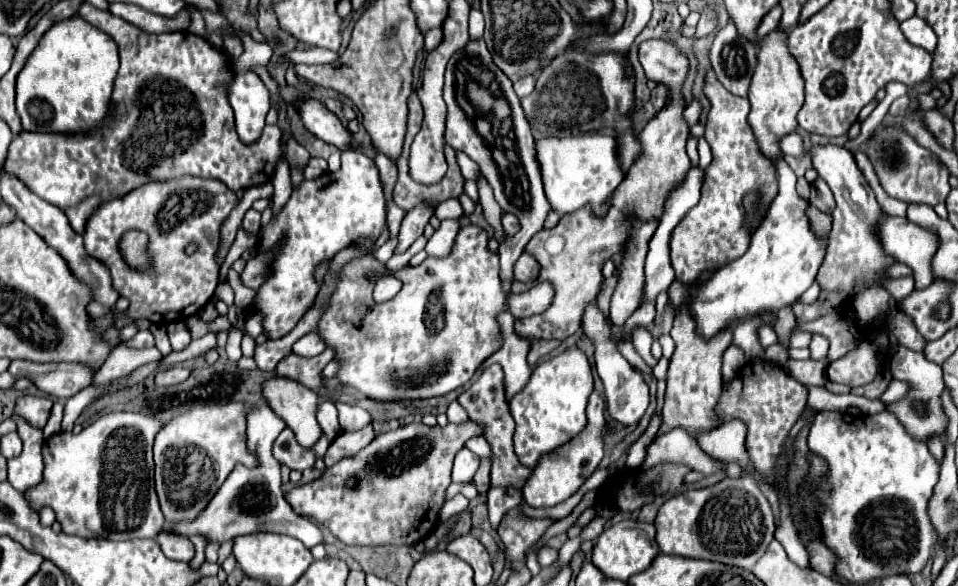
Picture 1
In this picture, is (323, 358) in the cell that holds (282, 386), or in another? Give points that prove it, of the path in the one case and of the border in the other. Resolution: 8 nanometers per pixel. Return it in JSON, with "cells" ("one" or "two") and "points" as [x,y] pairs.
{"cells":"two","points":[[274,373],[295,379],[302,385],[309,387],[318,394],[320,401]]}

